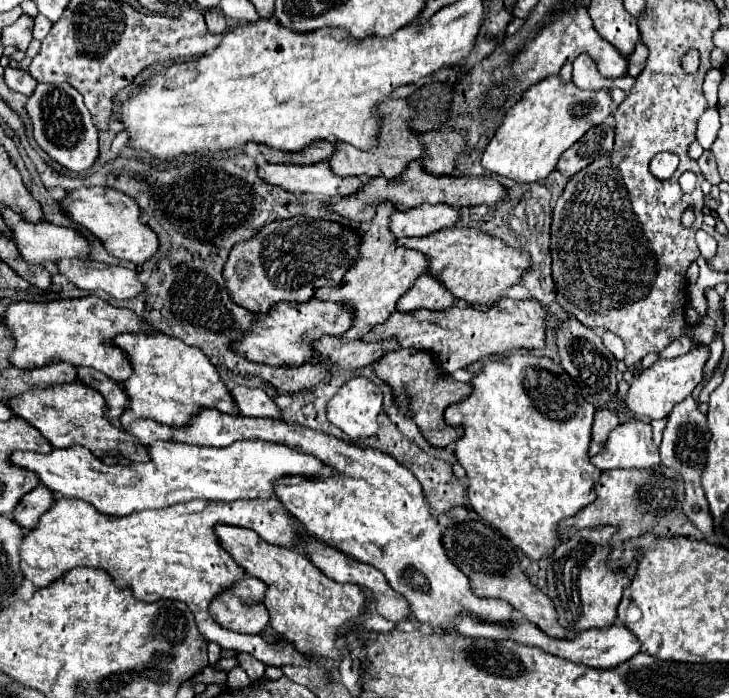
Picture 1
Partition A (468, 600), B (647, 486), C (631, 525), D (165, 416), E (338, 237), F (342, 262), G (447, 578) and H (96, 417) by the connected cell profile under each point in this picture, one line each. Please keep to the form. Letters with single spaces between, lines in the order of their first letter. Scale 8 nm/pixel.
A G
B C
D
E F
H

